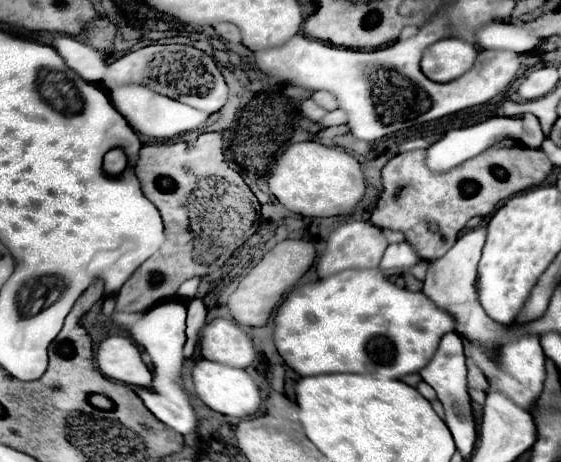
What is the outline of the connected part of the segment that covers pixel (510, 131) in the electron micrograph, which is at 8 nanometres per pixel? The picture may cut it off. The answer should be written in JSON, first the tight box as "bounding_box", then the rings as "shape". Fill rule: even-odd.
{"bounding_box":[427,118,523,172],"shape":[[[489,118],[481,124],[469,126],[469,128],[459,128],[459,130],[449,130],[441,140],[437,140],[435,144],[431,144],[427,148],[427,168],[433,172],[447,172],[459,164],[463,164],[465,160],[479,156],[481,152],[485,152],[487,148],[491,148],[495,142],[505,140],[505,138],[513,138],[519,140],[523,132],[523,122],[521,118]]]}

